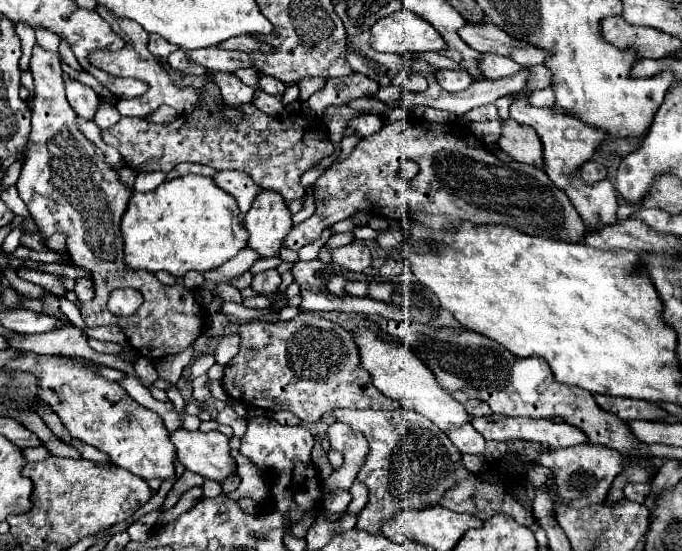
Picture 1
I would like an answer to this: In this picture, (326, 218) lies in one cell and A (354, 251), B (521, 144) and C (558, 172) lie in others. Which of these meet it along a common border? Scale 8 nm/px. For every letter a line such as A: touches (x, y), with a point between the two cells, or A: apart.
A: apart
B: touches (528, 164)
C: touches (566, 196)

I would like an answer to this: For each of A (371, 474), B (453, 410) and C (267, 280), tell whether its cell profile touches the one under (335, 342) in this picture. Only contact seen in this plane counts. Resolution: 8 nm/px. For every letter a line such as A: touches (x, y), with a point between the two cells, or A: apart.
A: touches (351, 407)
B: touches (368, 372)
C: apart

